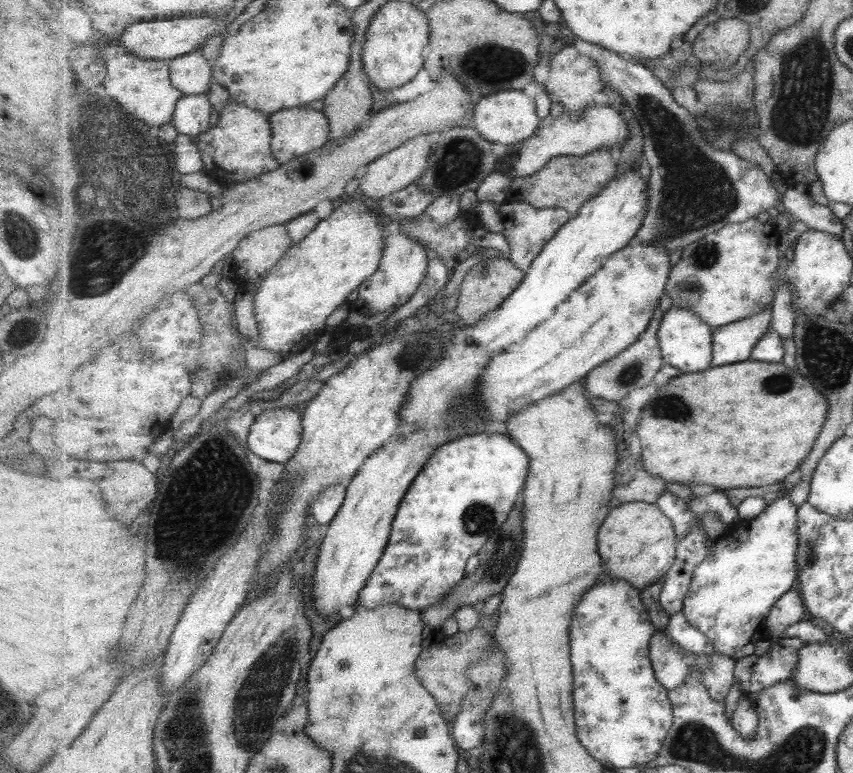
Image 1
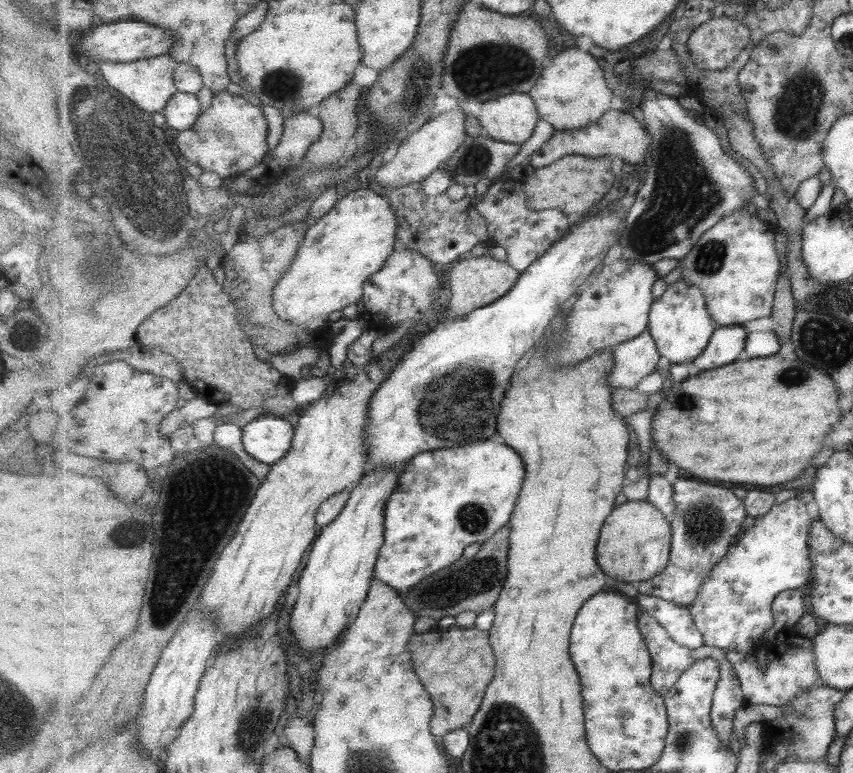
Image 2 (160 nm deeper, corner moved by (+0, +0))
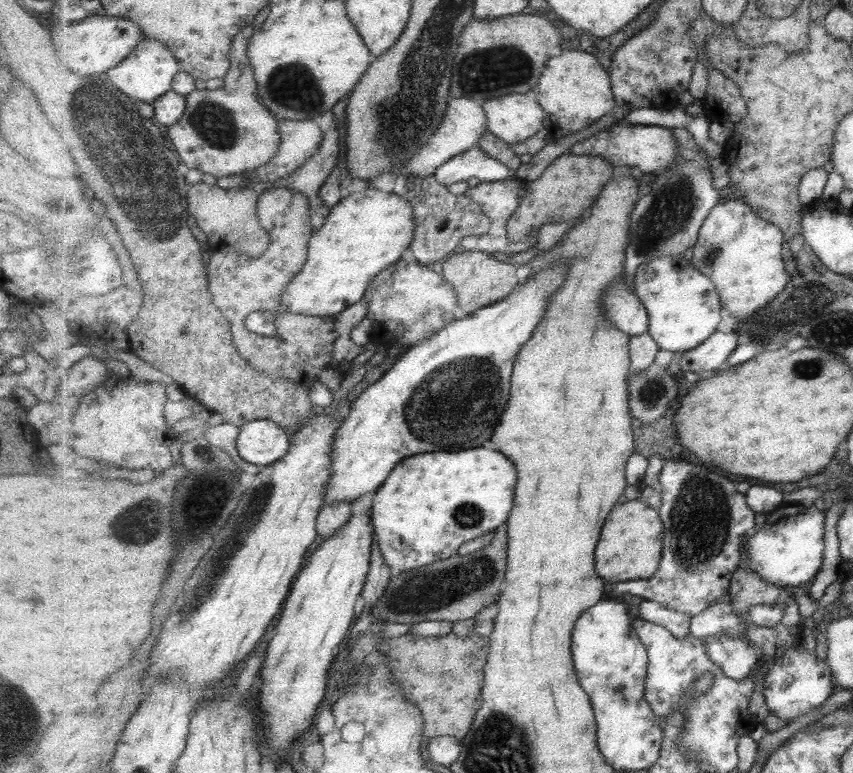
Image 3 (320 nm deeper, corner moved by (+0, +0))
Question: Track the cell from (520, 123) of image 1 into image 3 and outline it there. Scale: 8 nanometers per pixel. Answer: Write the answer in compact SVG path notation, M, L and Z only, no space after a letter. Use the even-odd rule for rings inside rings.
M531 94L489 100L483 108L488 116L488 130L509 146L517 146L538 135L547 116Z

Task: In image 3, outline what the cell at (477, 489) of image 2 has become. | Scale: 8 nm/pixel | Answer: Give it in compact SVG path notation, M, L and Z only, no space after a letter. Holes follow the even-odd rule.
M487 448L465 452L427 452L403 459L373 497L372 524L392 575L427 567L458 554L468 540L493 532L507 522L514 507L518 469L510 457Z

